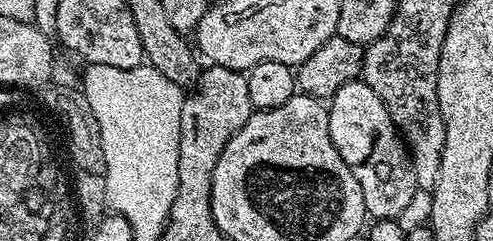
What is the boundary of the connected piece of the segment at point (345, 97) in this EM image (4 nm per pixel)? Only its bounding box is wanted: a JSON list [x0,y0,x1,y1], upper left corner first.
[327,83,417,220]

